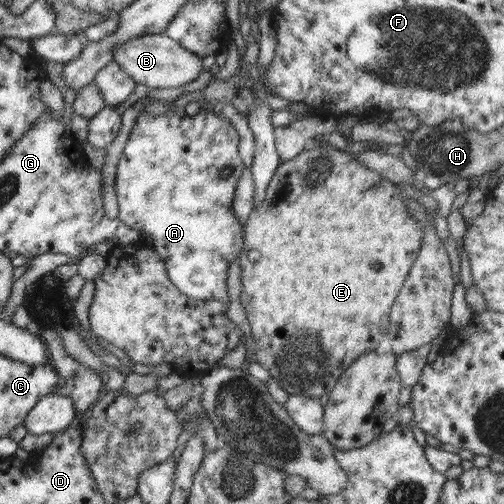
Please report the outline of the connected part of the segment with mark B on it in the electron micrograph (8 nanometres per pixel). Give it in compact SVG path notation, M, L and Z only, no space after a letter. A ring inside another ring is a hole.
M164 33L132 38L122 45L116 45L112 55L116 64L134 83L147 85L151 89L181 87L193 82L203 72L202 59Z

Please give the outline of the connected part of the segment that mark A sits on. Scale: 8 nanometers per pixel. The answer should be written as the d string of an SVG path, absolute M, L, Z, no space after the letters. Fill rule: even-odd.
M202 108L196 115L187 115L186 117L176 115L172 110L166 114L159 114L158 116L152 116L145 112L145 110L142 110L134 128L130 131L123 154L120 156L120 160L118 160L114 187L119 210L117 219L128 226L128 228L140 232L140 235L144 233L152 236L153 249L157 253L160 253L160 256L163 258L167 268L168 278L170 278L170 282L178 288L178 291L188 295L190 298L200 300L216 299L227 305L229 304L227 292L228 267L231 262L234 262L234 260L240 256L243 250L245 235L245 232L242 231L240 221L236 219L236 215L232 213L230 208L230 206L232 206L236 184L238 184L238 178L240 178L242 170L246 167L240 157L238 144L240 144L240 135L237 133L237 130L225 118L218 116L208 108ZM222 168L232 168L232 173L225 178L220 177L219 174Z

